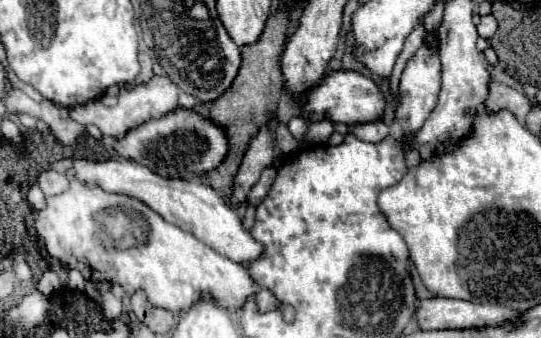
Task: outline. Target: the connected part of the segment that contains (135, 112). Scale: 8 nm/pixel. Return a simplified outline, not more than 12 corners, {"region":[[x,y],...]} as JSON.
{"region":[[167,75],[121,87],[113,107],[71,107],[83,125],[121,139],[177,107]]}

